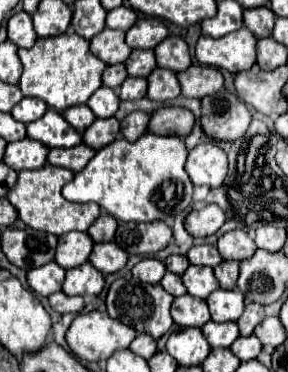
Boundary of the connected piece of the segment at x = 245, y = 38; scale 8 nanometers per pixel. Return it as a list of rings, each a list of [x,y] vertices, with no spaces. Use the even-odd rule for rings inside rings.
[[[240,28],[222,38],[200,36],[196,44],[196,58],[200,64],[216,66],[238,74],[256,64],[256,38],[248,28]]]

